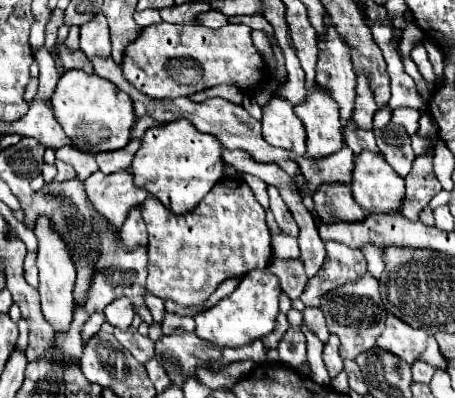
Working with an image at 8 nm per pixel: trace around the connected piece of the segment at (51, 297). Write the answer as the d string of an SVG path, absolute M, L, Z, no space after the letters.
M37 218L35 220L35 236L39 240L39 248L37 248L37 268L39 268L39 294L41 294L41 308L43 308L43 316L51 322L53 330L67 330L67 326L71 324L71 316L73 316L73 288L75 288L75 278L77 278L77 270L71 258L71 252L67 250L67 244L63 242L63 238L59 238L59 234L55 234L51 230L51 222L47 222L47 218Z

